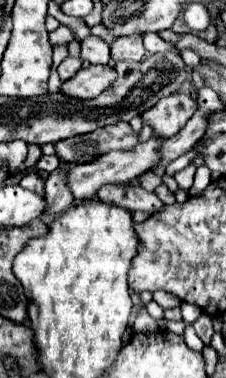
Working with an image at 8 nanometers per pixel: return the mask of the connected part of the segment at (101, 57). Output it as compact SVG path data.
M87 36L81 42L81 60L89 64L109 64L109 44L103 42L99 36Z

